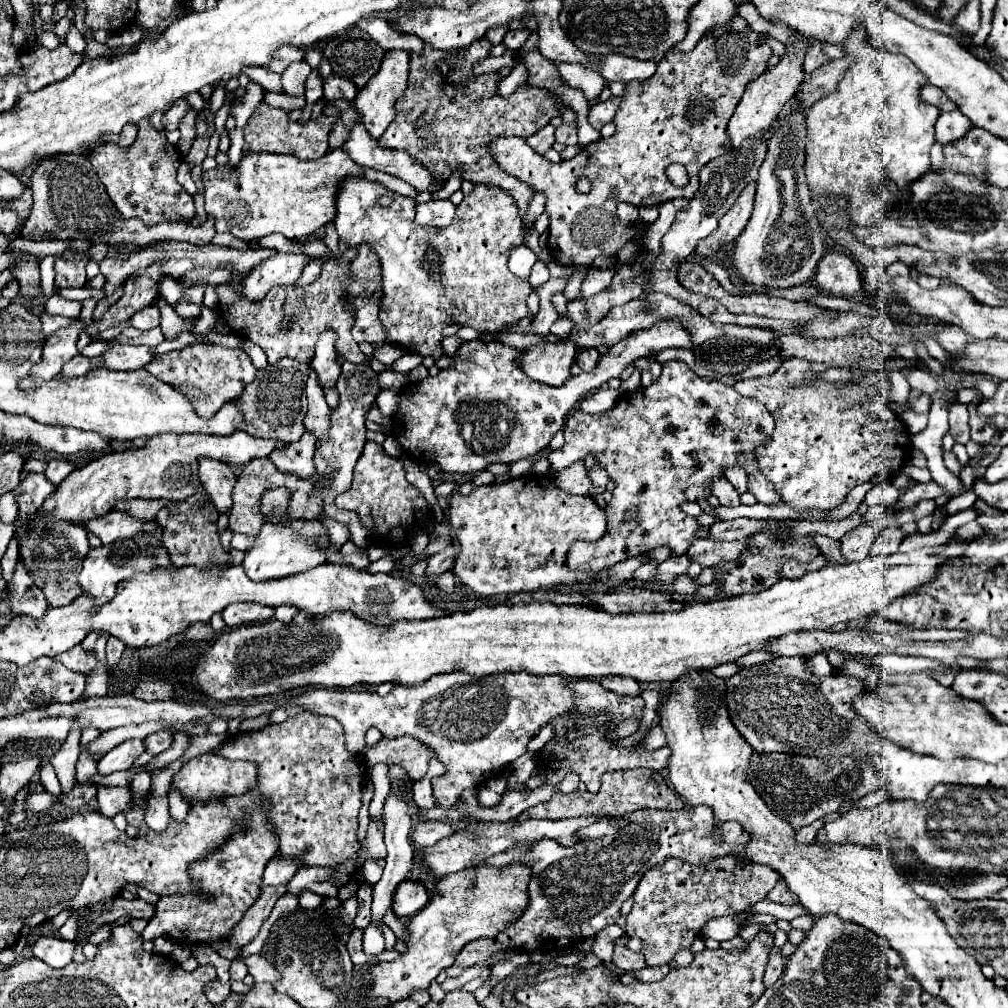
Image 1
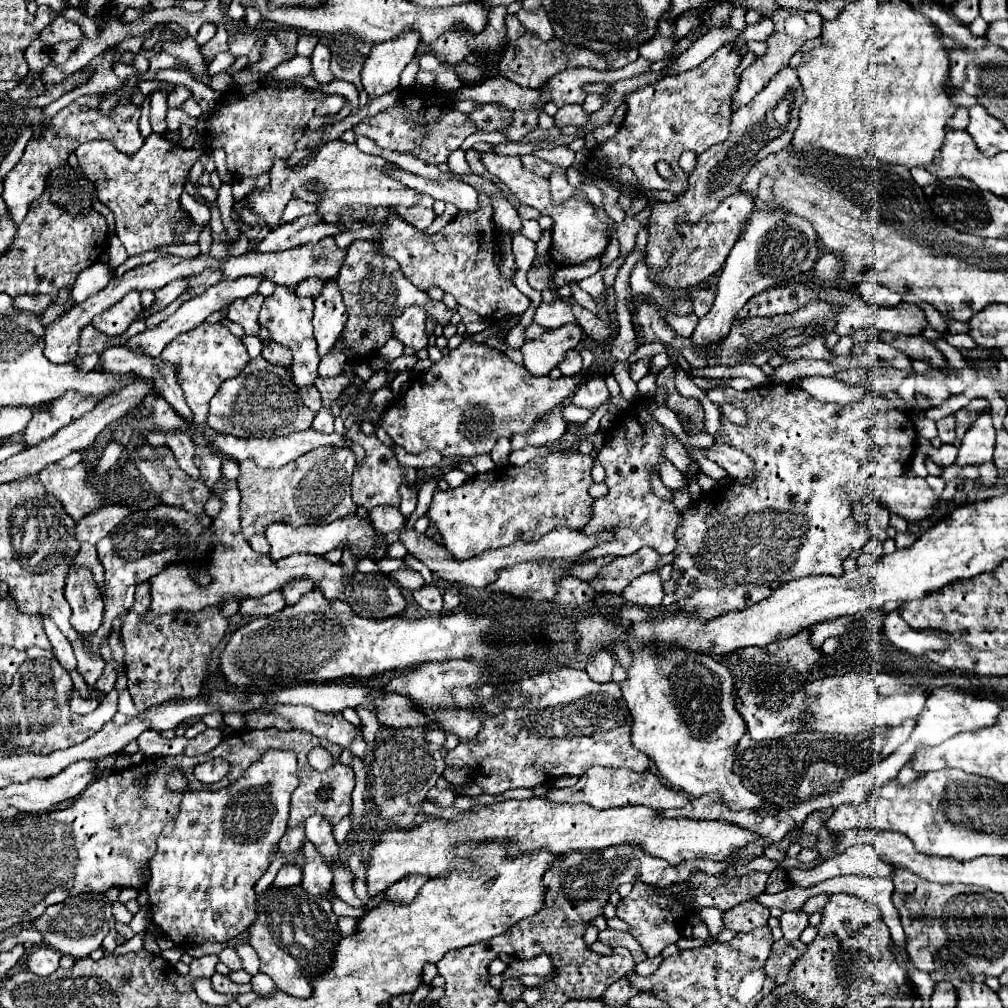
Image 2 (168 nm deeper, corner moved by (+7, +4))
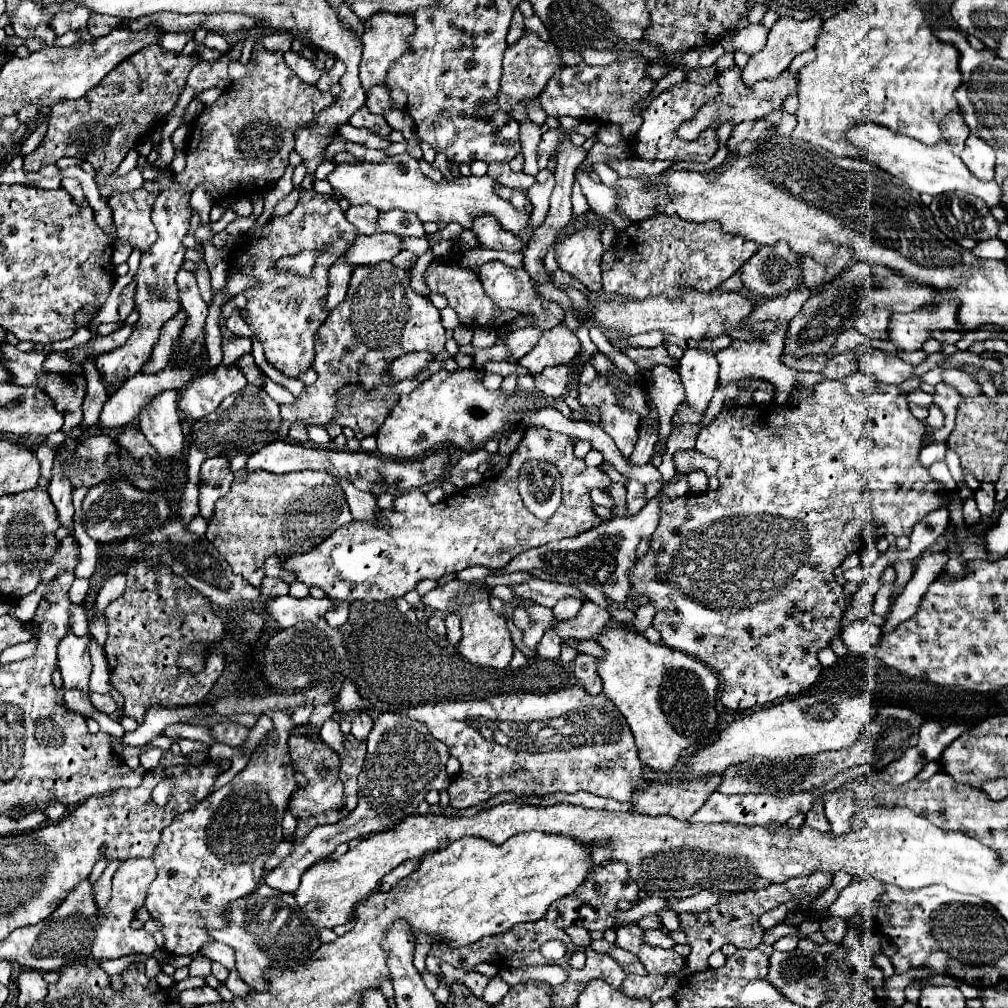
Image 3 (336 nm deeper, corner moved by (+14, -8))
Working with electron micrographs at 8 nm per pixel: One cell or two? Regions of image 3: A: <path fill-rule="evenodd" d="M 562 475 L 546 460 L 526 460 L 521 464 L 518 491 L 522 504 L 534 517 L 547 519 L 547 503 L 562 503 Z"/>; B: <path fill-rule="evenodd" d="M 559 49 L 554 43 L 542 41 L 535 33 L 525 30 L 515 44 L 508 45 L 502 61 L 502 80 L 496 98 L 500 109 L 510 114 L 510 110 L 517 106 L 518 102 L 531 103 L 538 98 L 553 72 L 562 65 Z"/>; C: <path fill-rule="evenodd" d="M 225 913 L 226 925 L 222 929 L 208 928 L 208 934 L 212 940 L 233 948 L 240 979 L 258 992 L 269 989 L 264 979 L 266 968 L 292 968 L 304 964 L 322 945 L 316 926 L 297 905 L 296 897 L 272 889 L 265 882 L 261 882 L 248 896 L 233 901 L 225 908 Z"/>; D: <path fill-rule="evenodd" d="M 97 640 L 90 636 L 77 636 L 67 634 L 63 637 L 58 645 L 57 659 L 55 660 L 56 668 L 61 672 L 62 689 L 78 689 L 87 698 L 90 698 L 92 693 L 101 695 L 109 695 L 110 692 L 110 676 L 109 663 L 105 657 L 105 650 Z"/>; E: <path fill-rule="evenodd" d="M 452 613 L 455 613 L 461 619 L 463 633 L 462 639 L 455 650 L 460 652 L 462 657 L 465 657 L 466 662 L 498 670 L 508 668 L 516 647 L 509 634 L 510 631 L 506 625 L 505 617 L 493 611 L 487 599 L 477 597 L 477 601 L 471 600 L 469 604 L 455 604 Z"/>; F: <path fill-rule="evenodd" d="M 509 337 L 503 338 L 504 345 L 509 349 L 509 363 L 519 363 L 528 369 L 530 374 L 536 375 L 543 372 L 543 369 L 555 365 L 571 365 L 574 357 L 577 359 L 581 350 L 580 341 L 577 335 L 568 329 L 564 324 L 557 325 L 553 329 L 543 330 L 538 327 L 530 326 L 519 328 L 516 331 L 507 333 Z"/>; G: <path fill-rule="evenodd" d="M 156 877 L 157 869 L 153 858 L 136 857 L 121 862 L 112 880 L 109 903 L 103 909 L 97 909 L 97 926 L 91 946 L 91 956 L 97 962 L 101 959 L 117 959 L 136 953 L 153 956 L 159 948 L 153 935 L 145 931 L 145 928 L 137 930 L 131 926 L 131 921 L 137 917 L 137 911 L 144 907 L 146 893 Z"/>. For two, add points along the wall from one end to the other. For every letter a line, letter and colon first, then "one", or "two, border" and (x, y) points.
A: one
B: one
C: one
D: two, border (91, 637), (87, 643), (87, 650), (92, 667), (90, 669), (88, 687), (92, 692)
E: one
F: two, border (544, 330), (535, 344), (518, 362)
G: one

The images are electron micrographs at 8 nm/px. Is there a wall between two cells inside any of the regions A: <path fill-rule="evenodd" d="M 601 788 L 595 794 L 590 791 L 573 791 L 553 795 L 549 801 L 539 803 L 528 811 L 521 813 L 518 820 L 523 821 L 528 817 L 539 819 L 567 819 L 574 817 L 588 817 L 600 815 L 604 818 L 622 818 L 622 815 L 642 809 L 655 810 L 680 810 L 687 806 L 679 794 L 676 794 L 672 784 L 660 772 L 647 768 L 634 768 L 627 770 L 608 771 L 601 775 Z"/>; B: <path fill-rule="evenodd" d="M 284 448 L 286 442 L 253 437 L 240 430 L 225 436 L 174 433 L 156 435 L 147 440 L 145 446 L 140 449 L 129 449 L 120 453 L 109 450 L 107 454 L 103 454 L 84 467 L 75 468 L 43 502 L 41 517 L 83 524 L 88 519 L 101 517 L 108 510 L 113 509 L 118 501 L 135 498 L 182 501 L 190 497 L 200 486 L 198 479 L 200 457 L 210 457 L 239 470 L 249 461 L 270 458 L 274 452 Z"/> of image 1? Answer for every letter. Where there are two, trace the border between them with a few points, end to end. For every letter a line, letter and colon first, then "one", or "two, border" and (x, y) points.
A: one
B: one

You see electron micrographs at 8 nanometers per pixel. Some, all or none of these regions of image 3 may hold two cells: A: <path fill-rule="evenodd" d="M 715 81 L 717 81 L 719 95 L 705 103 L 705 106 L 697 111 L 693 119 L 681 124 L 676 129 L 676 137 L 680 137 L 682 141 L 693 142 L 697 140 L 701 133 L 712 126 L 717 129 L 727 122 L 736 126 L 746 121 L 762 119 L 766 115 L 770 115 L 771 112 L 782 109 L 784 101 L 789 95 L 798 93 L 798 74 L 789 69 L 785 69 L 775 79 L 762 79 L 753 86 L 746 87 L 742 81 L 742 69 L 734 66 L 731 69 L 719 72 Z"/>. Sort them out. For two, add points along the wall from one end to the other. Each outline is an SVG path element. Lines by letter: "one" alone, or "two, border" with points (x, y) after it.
A: one

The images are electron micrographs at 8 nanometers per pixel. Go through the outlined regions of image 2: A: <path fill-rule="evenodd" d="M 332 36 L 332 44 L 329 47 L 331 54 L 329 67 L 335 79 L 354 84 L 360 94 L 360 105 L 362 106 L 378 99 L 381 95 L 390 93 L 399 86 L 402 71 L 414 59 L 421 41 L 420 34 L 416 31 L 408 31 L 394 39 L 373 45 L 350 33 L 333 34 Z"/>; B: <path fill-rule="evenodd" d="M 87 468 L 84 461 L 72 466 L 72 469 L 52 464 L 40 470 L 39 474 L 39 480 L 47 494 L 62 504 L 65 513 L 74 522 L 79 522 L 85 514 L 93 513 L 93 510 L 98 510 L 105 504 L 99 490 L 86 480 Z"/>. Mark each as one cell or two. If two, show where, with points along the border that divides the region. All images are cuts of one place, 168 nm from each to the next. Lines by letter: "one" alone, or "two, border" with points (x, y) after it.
A: two, border (372, 45), (360, 72), (361, 84), (368, 101)
B: one

